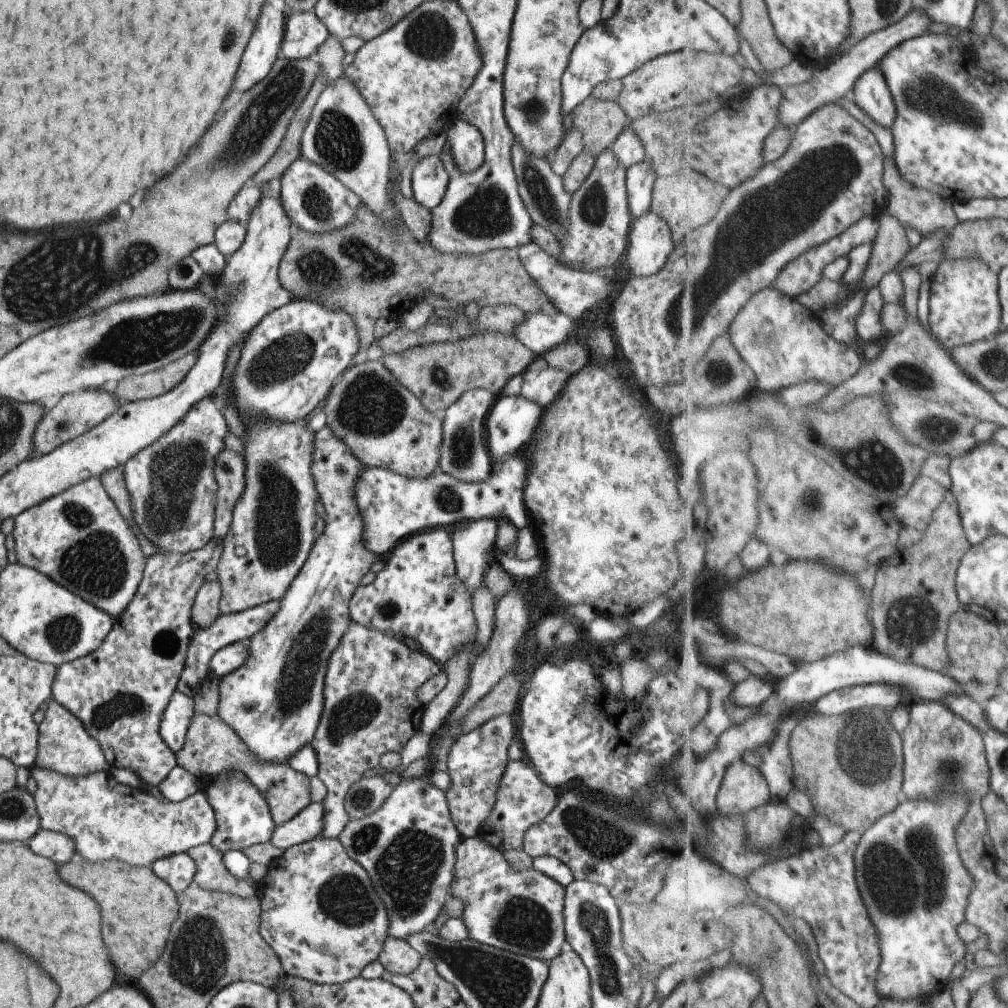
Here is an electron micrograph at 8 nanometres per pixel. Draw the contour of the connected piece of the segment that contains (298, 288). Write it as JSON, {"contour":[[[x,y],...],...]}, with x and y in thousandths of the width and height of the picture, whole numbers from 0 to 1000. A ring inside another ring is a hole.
{"contour":[[[357,202],[356,208],[352,208],[352,218],[332,230],[307,232],[301,228],[290,227],[285,245],[276,261],[276,280],[294,297],[309,296],[313,301],[322,305],[334,304],[352,317],[356,333],[356,347],[350,355],[351,362],[364,358],[363,347],[371,337],[371,318],[376,315],[388,317],[397,314],[413,304],[422,290],[457,303],[465,300],[473,300],[477,305],[507,303],[515,306],[520,313],[537,311],[544,313],[553,312],[552,304],[549,304],[547,298],[539,292],[539,288],[531,282],[531,278],[525,276],[525,272],[521,270],[519,262],[515,259],[513,246],[485,248],[473,253],[436,252],[432,248],[428,248],[424,237],[412,240],[412,236],[408,234],[408,230],[404,228],[404,224],[398,218],[398,212],[395,209],[392,212],[394,212],[392,220],[396,220],[396,224],[386,226],[386,224],[380,224],[380,220],[374,214],[370,214],[362,206],[362,202]]]}

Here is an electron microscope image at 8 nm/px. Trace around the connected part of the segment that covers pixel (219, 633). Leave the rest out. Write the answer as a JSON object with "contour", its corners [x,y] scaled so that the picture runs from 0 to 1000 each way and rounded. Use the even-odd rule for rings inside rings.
{"contour":[[[269,595],[268,597],[251,601],[251,603],[245,603],[240,607],[233,607],[232,609],[219,609],[213,613],[213,616],[205,621],[203,624],[191,627],[188,639],[186,639],[186,645],[184,645],[184,653],[182,653],[182,663],[180,663],[180,669],[176,673],[176,679],[174,684],[176,687],[185,689],[189,692],[192,688],[196,687],[201,675],[207,669],[206,661],[209,651],[213,649],[215,645],[226,641],[227,639],[233,639],[233,637],[245,636],[251,629],[254,629],[265,619],[265,617],[275,608],[277,603],[277,595]]]}

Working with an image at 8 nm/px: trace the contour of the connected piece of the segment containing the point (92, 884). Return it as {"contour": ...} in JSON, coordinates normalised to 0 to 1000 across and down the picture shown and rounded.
{"contour":[[[75,847],[65,856],[57,859],[58,868],[63,875],[74,879],[94,891],[100,901],[100,931],[108,942],[110,954],[116,966],[127,968],[132,975],[148,958],[152,958],[164,940],[170,917],[178,905],[176,888],[170,881],[156,871],[147,859],[132,859],[125,855],[96,854],[89,856]]]}

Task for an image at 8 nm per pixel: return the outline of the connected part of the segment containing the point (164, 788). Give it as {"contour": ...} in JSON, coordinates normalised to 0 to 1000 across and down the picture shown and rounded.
{"contour":[[[175,759],[166,766],[166,772],[162,772],[162,776],[155,782],[169,796],[180,796],[197,784],[196,773]]]}

